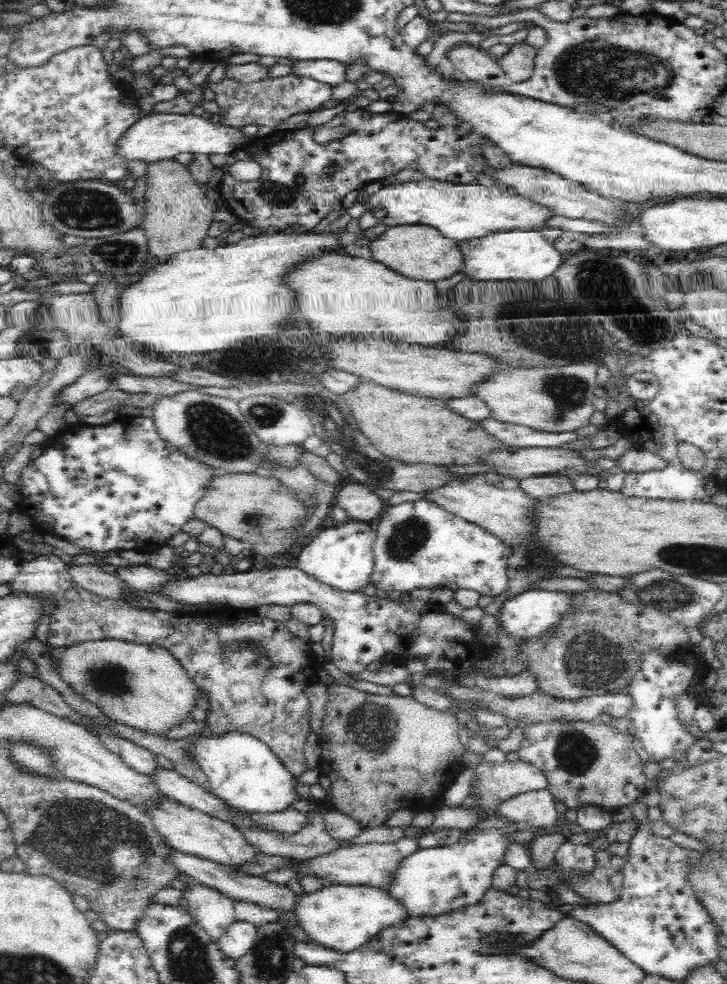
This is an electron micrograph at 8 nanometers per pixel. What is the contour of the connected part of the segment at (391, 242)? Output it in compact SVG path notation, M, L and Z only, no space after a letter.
M400 225L386 228L374 241L370 241L371 258L398 274L412 280L434 281L450 278L463 266L463 254L457 241L446 238L436 228L425 225Z

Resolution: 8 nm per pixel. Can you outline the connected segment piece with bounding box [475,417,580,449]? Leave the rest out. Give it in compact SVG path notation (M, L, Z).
M490 417L477 420L475 423L484 428L484 431L486 431L488 435L492 435L494 439L501 442L506 449L508 447L512 449L524 447L566 447L566 444L580 439L580 436L572 432L538 432L538 430L532 430L526 426L498 422Z

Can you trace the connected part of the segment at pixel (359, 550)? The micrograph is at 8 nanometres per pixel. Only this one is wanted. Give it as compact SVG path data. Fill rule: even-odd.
M348 520L336 526L324 524L318 534L297 551L295 567L334 590L359 592L369 584L373 569L372 541L374 540L375 531L364 521Z

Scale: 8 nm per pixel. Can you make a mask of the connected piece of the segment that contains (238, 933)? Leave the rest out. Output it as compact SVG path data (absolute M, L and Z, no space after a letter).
M235 921L222 936L215 941L217 946L228 958L236 961L245 956L254 944L257 935L257 927L249 922Z

